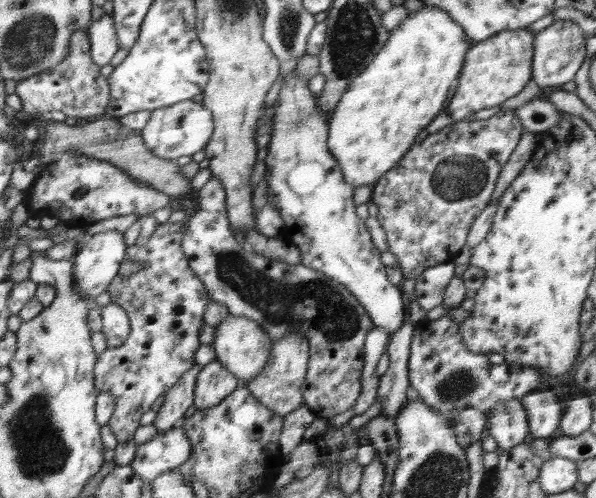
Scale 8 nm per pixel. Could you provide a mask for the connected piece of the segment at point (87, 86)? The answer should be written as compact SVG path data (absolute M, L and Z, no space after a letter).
M87 32L74 34L69 53L61 63L49 68L48 71L39 72L35 76L17 82L16 94L23 106L18 117L30 120L55 110L63 111L66 116L88 120L102 117L110 100L110 85L100 69L101 66L93 61L90 54Z

